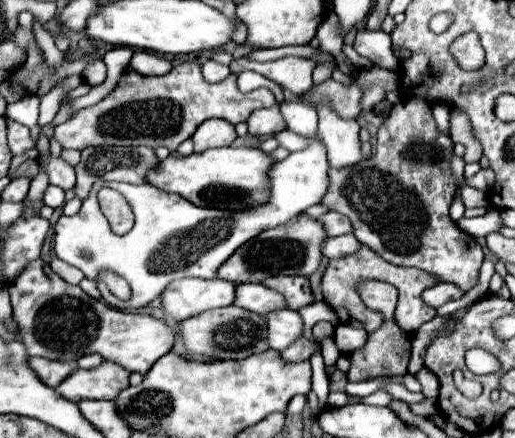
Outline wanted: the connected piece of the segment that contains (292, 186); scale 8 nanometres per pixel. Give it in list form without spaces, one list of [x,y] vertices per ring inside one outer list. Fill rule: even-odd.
[[[311,141],[307,149],[291,153],[287,159],[269,169],[269,201],[265,201],[265,205],[253,205],[253,209],[241,211],[197,207],[191,201],[185,201],[181,195],[165,193],[147,183],[113,185],[97,181],[91,189],[91,195],[83,201],[79,213],[73,217],[59,217],[55,225],[53,249],[61,261],[81,269],[87,279],[95,279],[99,269],[111,269],[121,275],[131,287],[131,299],[121,301],[107,287],[103,287],[103,283],[99,283],[102,299],[115,309],[139,309],[159,297],[169,281],[183,277],[213,279],[221,263],[227,261],[245,241],[257,237],[265,229],[283,225],[285,221],[301,215],[307,207],[317,205],[329,185],[327,171],[329,163],[325,147],[319,141]],[[103,185],[123,193],[131,205],[135,223],[127,235],[115,235],[99,209],[97,191]]]

